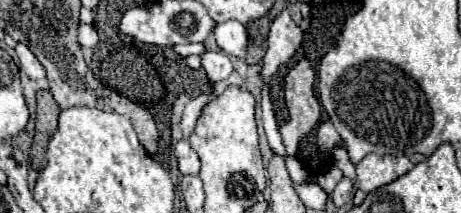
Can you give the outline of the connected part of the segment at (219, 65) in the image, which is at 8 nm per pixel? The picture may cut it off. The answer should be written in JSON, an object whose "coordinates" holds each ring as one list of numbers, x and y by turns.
{"coordinates":[[208,49,208,51,200,53,200,59,202,59,202,67,204,67,210,81,226,79,232,73,232,63,230,63,228,55,222,51,210,51]]}

